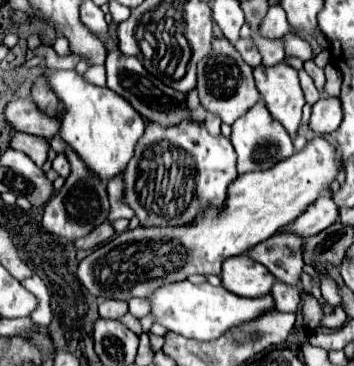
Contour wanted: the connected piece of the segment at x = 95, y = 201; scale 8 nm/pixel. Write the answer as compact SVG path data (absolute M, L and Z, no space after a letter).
M66 148L66 156L72 162L72 172L66 178L66 184L62 186L60 192L56 192L56 196L44 206L44 214L42 214L42 226L44 230L48 230L50 234L68 238L68 240L78 240L82 236L88 236L96 226L100 226L102 222L108 220L108 194L106 194L106 186L84 166L84 162L80 158L76 158L78 154L72 148Z

